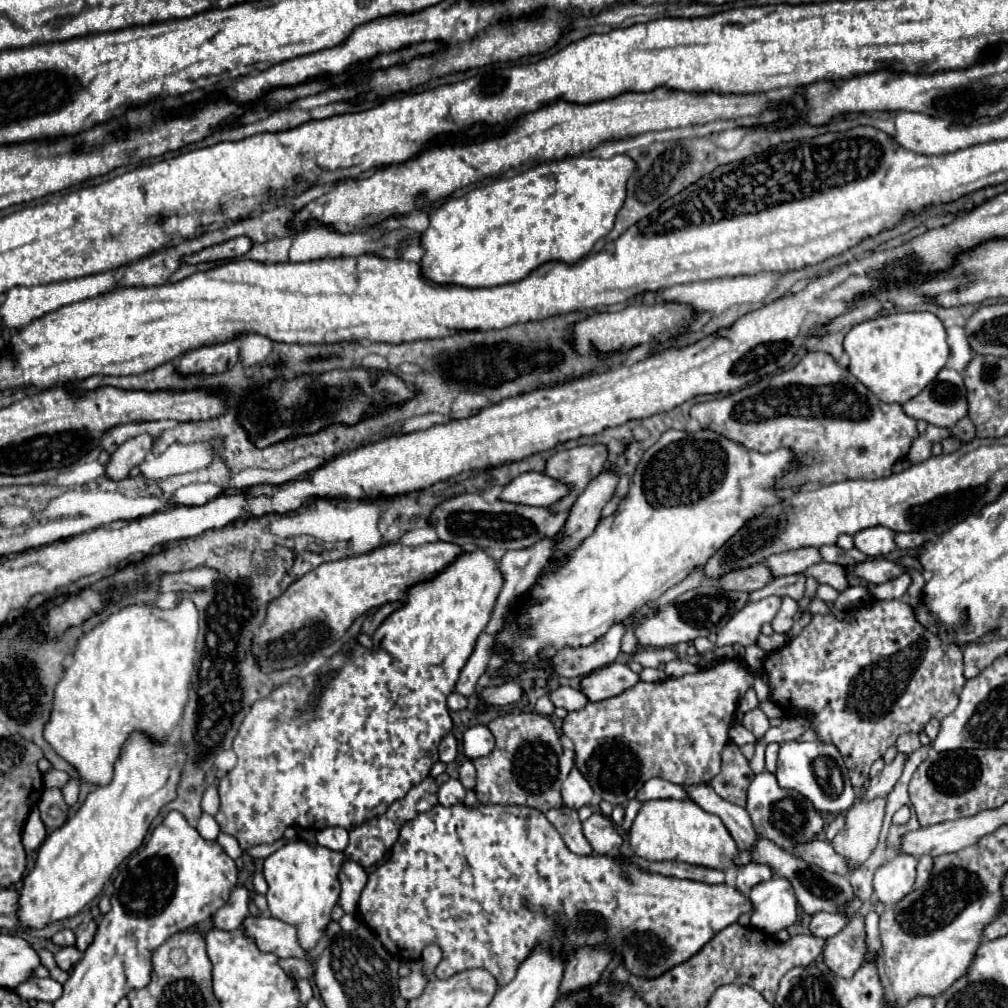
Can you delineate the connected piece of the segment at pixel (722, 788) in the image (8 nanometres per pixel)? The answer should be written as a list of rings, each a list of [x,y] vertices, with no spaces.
[[[728,743],[722,753],[722,771],[710,781],[716,793],[732,803],[738,803],[738,797],[746,797],[746,789],[752,783],[754,773],[734,743]]]

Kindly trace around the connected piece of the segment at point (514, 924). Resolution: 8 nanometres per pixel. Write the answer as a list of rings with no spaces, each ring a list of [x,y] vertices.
[[[438,803],[430,811],[420,813],[416,819],[408,821],[400,829],[400,837],[398,837],[396,845],[392,847],[392,853],[388,855],[388,859],[368,875],[368,885],[364,887],[360,903],[358,903],[358,915],[362,917],[362,921],[366,921],[370,929],[374,929],[374,933],[380,937],[382,945],[396,959],[400,959],[400,961],[420,959],[422,949],[430,943],[436,943],[442,949],[442,961],[434,969],[434,975],[438,979],[448,979],[454,973],[460,973],[464,969],[482,967],[496,977],[498,985],[506,985],[514,979],[518,965],[530,955],[530,951],[534,949],[536,943],[546,943],[546,947],[550,947],[554,951],[564,949],[568,953],[574,953],[576,945],[610,943],[610,949],[614,953],[622,953],[622,961],[632,973],[646,975],[646,977],[658,977],[658,975],[666,973],[668,969],[688,961],[692,955],[696,955],[696,951],[700,951],[718,931],[736,923],[742,913],[752,915],[752,901],[744,893],[740,893],[736,887],[730,887],[726,883],[708,885],[708,883],[700,883],[700,881],[650,875],[650,873],[640,871],[636,865],[622,865],[618,859],[612,859],[608,855],[586,855],[586,857],[574,855],[572,851],[568,851],[568,847],[560,839],[560,833],[552,827],[552,823],[548,823],[544,813],[540,813],[538,809],[532,809],[532,807],[522,807],[522,805],[512,805],[512,807],[480,805],[480,807],[470,809],[466,805],[444,807]]]

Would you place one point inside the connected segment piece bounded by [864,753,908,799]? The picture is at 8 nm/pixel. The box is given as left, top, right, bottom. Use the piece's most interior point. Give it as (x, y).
(882, 784)

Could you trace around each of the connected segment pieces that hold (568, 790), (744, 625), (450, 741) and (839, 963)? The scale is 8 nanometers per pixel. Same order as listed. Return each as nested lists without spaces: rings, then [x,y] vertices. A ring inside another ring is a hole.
[[[576,767],[562,783],[562,801],[570,809],[580,809],[592,801],[592,787]]]
[[[766,597],[760,601],[750,601],[742,611],[738,611],[724,629],[718,631],[716,645],[734,645],[740,643],[744,647],[756,645],[760,629],[764,623],[770,623],[778,609],[780,609],[780,597]]]
[[[448,733],[442,741],[440,741],[440,761],[442,763],[450,763],[456,759],[456,753],[458,753],[458,741],[452,733]]]
[[[856,913],[850,923],[834,937],[826,939],[824,963],[840,977],[852,977],[866,955],[866,931],[864,917]]]

